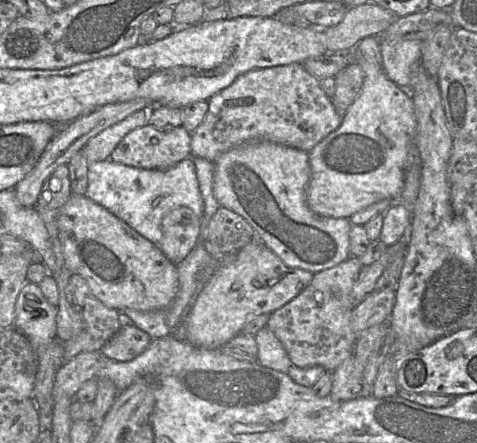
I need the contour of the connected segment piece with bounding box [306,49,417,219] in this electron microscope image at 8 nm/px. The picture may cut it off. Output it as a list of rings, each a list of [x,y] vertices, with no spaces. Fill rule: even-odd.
[[[356,49],[350,53],[364,72],[362,89],[341,125],[308,152],[311,178],[307,204],[314,213],[324,217],[349,219],[382,199],[398,201],[404,187],[404,164],[417,134],[409,90],[391,81],[382,67],[363,58]]]

